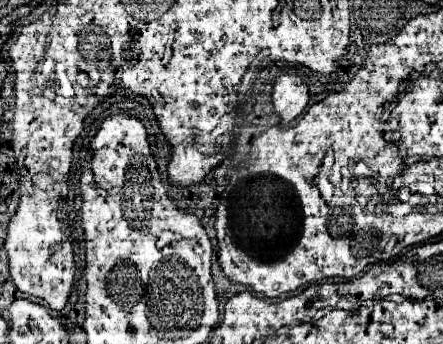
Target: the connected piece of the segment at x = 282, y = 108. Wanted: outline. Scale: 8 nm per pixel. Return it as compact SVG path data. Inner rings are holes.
M277 76L273 86L273 106L281 120L293 122L307 106L309 90L299 76Z

